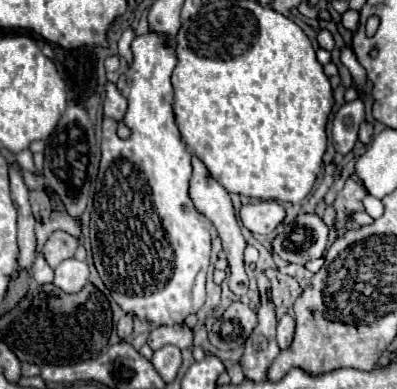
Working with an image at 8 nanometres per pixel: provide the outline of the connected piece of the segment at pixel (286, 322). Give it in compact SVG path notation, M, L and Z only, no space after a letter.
M282 316L280 320L278 320L278 346L284 350L284 348L288 348L290 346L290 342L292 342L292 338L294 338L294 328L296 328L296 324L294 324L294 318L292 316Z

